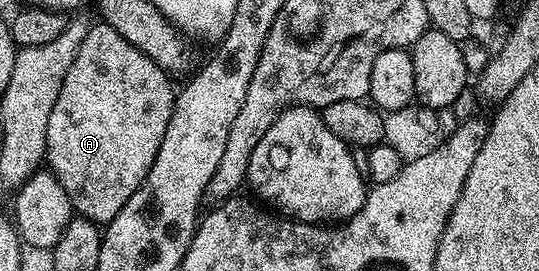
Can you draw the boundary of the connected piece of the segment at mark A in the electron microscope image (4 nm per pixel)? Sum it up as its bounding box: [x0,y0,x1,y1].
[45,24,176,224]

